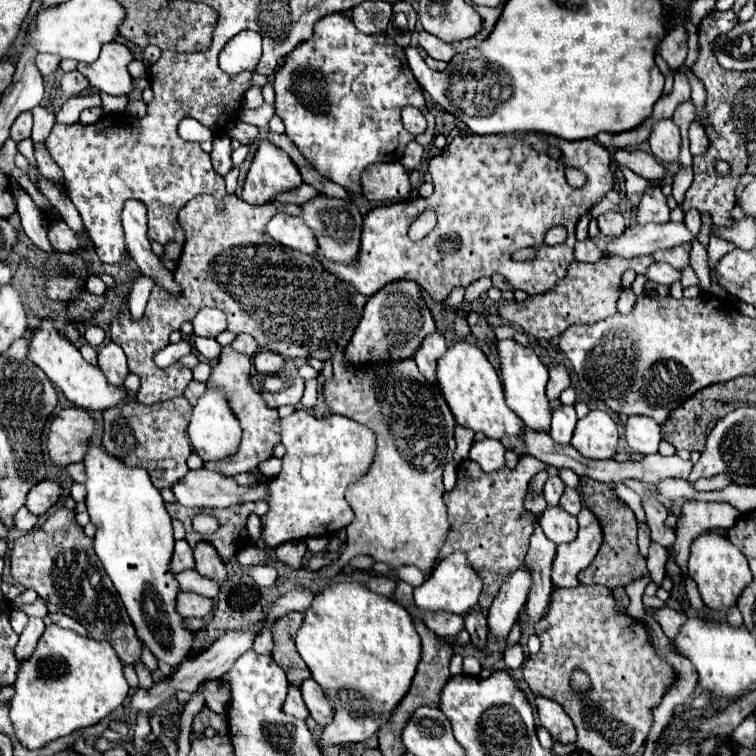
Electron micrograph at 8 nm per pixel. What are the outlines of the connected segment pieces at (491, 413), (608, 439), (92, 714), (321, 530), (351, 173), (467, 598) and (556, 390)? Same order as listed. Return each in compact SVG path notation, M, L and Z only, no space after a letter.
M467 341L453 343L445 351L441 361L437 361L437 385L447 405L451 407L455 421L461 427L483 431L487 437L493 437L493 439L501 439L503 435L521 433L521 427L523 427L521 419L505 405L501 379L479 347Z
M595 409L595 411L589 411L589 415L585 419L577 421L571 445L583 457L589 457L589 459L611 459L615 455L615 451L617 451L617 437L619 437L617 423L611 419L611 415L605 413L605 411L597 411Z
M55 623L45 629L33 655L19 663L13 687L15 695L9 705L15 739L31 751L77 729L97 725L123 703L129 691L123 665L109 643L81 637Z
M305 409L281 419L281 443L285 445L283 469L269 481L265 501L269 511L261 517L261 535L257 545L273 549L287 541L311 537L333 537L353 519L353 509L345 501L345 489L371 463L375 435L365 425L331 415L325 419L313 417Z
M333 13L317 21L313 37L303 41L303 45L297 45L297 49L285 57L281 69L275 73L273 89L275 113L283 119L287 137L323 177L343 185L353 193L361 193L361 173L367 167L381 161L399 161L403 157L405 145L415 139L415 135L405 131L401 123L401 109L405 105L421 109L427 119L427 129L419 135L419 143L429 145L435 135L435 119L429 115L423 89L417 85L417 79L405 61L405 49L399 47L389 35L361 33L343 13Z
M453 553L439 561L437 569L431 571L429 579L423 585L415 587L413 597L415 597L415 605L421 611L431 611L431 613L449 611L449 613L465 615L477 605L479 593L481 593L481 579L475 573L475 569L469 565L469 561L465 559L465 553Z
M549 365L549 383L547 383L547 397L549 403L555 403L561 395L561 391L565 391L569 387L569 373L563 365Z

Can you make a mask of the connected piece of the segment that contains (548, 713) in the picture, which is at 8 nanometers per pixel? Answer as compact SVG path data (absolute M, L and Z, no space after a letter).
M537 697L535 703L537 703L539 721L553 735L553 739L559 743L573 743L575 727L573 727L573 721L569 719L569 715L565 713L565 709L549 697Z

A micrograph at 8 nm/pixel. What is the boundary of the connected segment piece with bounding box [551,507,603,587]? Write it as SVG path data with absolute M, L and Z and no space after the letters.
M583 507L577 515L579 533L577 539L571 543L561 543L557 547L553 567L551 567L551 581L555 587L575 587L579 585L577 573L583 571L597 555L601 545L601 527L597 517Z

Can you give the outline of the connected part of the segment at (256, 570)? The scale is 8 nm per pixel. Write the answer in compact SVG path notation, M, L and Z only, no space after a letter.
M256 565L249 570L250 577L259 585L259 587L270 587L274 585L277 579L277 571L273 567L267 565Z

